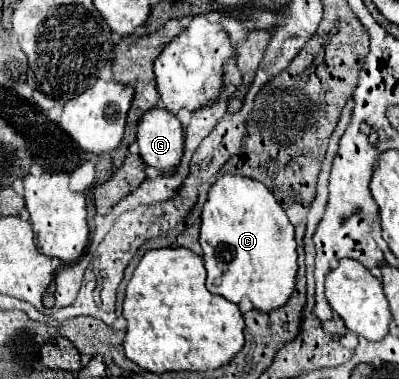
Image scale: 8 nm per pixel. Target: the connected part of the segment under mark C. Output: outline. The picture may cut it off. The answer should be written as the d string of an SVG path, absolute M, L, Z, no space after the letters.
M238 173L218 177L202 209L200 245L208 291L232 303L250 299L256 309L272 311L294 291L298 269L294 227L274 195L256 179Z

